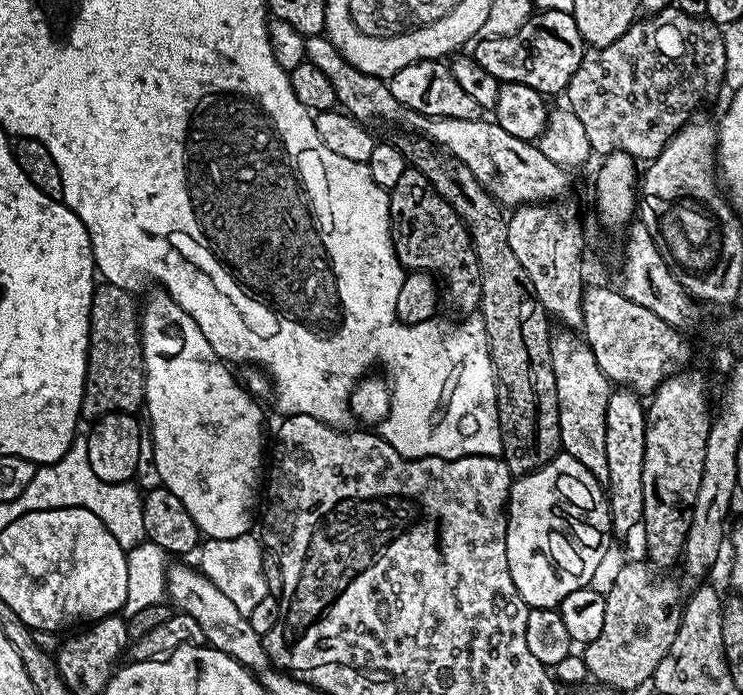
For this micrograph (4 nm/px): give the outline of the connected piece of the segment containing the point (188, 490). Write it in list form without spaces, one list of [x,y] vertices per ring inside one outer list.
[[[152,290],[145,304],[143,301],[140,341],[146,378],[144,408],[152,423],[152,464],[160,475],[159,483],[186,506],[186,514],[194,518],[201,537],[217,540],[249,535],[253,531],[252,507],[256,495],[259,492],[261,495],[262,473],[266,468],[261,401],[245,388],[225,360],[214,354],[214,346],[198,330],[198,322],[182,310],[177,300],[168,300],[158,290]]]

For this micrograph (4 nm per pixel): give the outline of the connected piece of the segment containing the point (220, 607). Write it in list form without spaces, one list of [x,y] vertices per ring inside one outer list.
[[[169,563],[166,596],[176,612],[184,612],[190,618],[194,618],[198,626],[202,626],[204,639],[211,647],[222,650],[222,654],[230,654],[230,658],[234,658],[255,673],[259,674],[269,667],[263,639],[254,634],[248,617],[238,614],[234,602],[230,602],[230,598],[226,598],[226,594],[222,594],[222,590],[218,590],[218,586],[210,582],[210,578],[202,575],[199,567],[192,565],[191,568],[188,564]]]

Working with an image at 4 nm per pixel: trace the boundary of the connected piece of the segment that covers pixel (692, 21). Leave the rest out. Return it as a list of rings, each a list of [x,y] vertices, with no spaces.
[[[673,6],[637,19],[636,23],[628,27],[626,34],[622,34],[622,38],[618,38],[618,42],[610,42],[610,46],[605,48],[593,48],[585,51],[578,70],[574,70],[574,78],[570,78],[568,83],[566,89],[568,100],[566,100],[566,104],[567,107],[574,110],[574,114],[578,114],[578,119],[582,121],[582,127],[586,130],[586,138],[590,138],[590,146],[597,157],[603,158],[609,156],[612,152],[625,152],[627,156],[632,157],[637,162],[651,162],[658,154],[662,154],[662,150],[668,145],[670,138],[674,138],[674,134],[678,134],[680,127],[697,115],[696,107],[703,100],[710,99],[719,88],[723,89],[725,87],[725,74],[726,46],[724,45],[724,34],[721,25],[713,23],[708,18],[691,16],[681,8]]]

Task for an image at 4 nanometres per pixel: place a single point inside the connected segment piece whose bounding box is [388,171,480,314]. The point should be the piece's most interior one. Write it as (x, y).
(429, 236)

